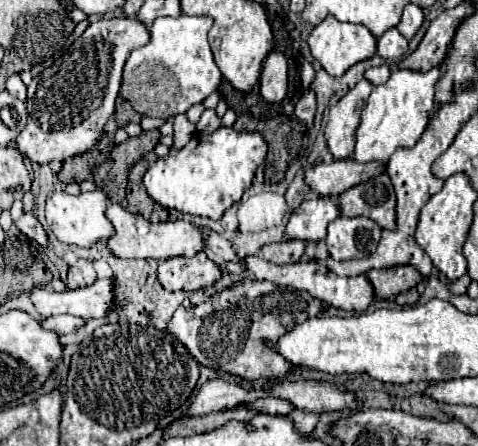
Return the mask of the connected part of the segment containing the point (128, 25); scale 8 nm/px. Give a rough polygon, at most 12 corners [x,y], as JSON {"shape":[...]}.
{"shape":[[92,22],[28,86],[16,148],[34,164],[92,150],[148,28]]}

